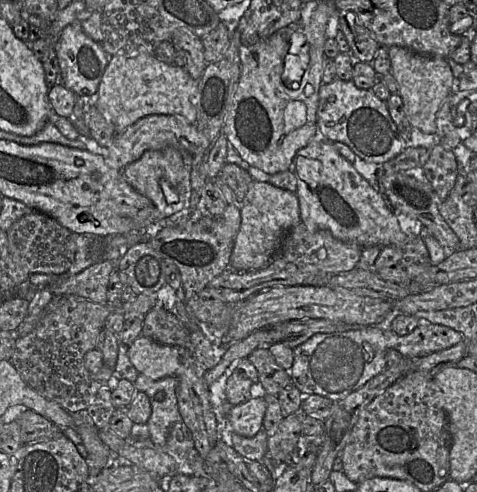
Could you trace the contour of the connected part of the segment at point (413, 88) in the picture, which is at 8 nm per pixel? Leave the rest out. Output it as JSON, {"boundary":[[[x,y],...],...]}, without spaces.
{"boundary":[[[396,45],[388,47],[387,50],[391,60],[391,72],[399,86],[399,95],[410,124],[423,133],[436,133],[437,112],[451,93],[454,80],[446,59],[420,54]]]}

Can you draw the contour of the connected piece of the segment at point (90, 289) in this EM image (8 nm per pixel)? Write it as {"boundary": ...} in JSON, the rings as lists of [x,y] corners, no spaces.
{"boundary":[[[98,259],[79,274],[62,278],[48,287],[54,296],[78,295],[97,304],[108,304],[109,279],[115,270],[115,262]]]}

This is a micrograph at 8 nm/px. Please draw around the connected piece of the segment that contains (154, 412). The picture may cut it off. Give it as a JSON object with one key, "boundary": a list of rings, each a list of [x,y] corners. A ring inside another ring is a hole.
{"boundary":[[[139,374],[133,384],[137,391],[144,392],[150,399],[151,415],[146,423],[149,438],[155,447],[162,448],[166,444],[173,424],[183,421],[177,400],[178,380],[176,376],[152,380]],[[159,391],[164,393],[164,398],[161,401],[156,401],[154,396]]]}

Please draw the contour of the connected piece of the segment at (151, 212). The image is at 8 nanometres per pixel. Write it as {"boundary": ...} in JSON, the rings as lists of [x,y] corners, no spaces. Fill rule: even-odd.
{"boundary":[[[174,147],[144,152],[138,160],[124,167],[122,174],[133,189],[146,196],[152,203],[134,218],[138,227],[146,228],[159,220],[180,213],[189,206],[190,168],[183,163],[180,152]]]}

